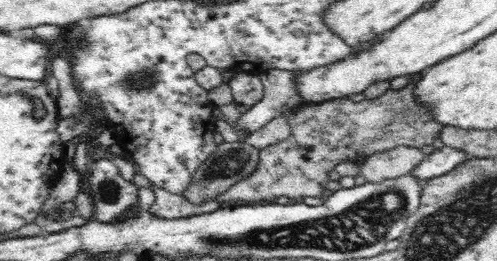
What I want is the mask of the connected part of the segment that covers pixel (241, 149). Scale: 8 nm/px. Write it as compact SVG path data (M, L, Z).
M244 139L243 141L237 140L232 143L221 142L221 144L216 146L215 152L210 154L207 160L204 160L193 173L191 182L182 192L183 198L193 204L201 204L201 202L213 200L215 196L227 192L230 186L249 176L257 168L259 159L260 150L245 143Z

